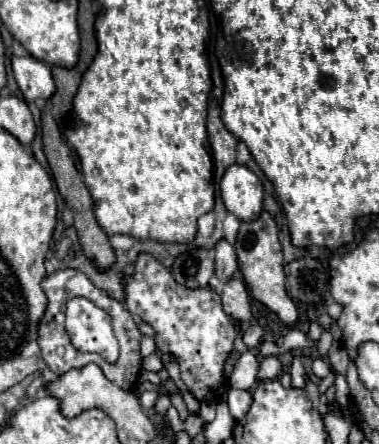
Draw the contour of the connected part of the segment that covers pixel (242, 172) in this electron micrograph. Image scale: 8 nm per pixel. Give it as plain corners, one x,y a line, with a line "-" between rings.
235,163
221,179
221,199
237,219
255,221
263,211
263,185
251,169

